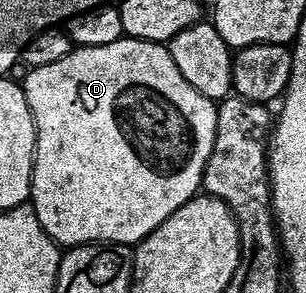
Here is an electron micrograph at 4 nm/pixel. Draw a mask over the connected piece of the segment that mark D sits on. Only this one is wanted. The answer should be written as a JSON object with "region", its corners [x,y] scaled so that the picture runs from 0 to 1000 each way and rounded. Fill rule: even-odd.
{"region":[[[399,123],[373,147],[343,147],[337,160],[239,160],[229,188],[186,201],[176,215],[150,215],[150,229],[111,229],[72,283],[85,352],[105,382],[118,423],[118,539],[105,573],[105,666],[98,696],[124,734],[124,761],[157,792],[173,823],[199,843],[284,836],[291,829],[376,829],[382,836],[441,840],[503,775],[516,775],[595,693],[657,655],[667,611],[667,573],[686,543],[686,515],[706,471],[706,365],[660,311],[634,311],[621,283],[608,283],[595,242],[556,201],[546,150],[516,140],[467,140],[435,126]]]}

